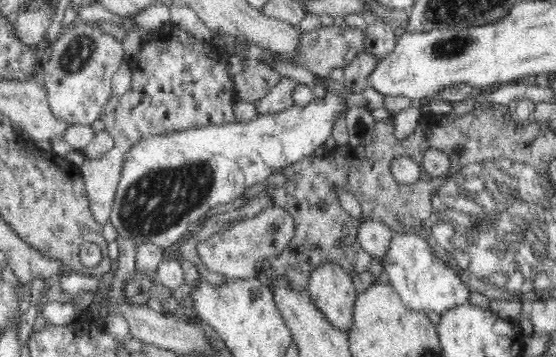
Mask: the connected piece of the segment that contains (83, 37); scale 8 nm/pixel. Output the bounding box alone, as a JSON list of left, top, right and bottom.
[42,23,123,127]

